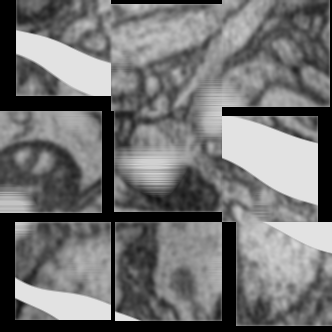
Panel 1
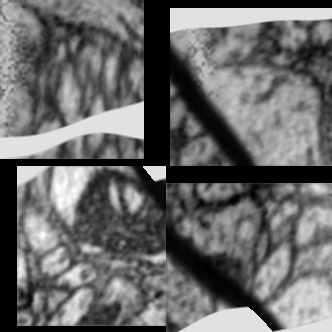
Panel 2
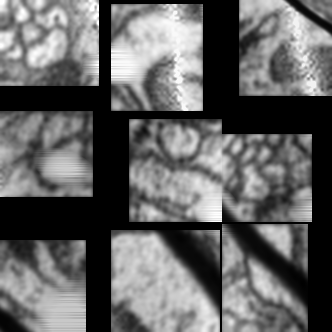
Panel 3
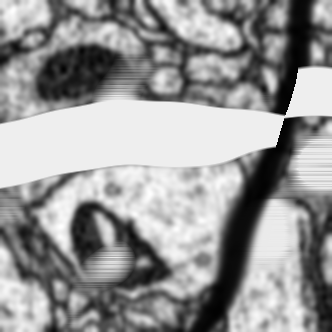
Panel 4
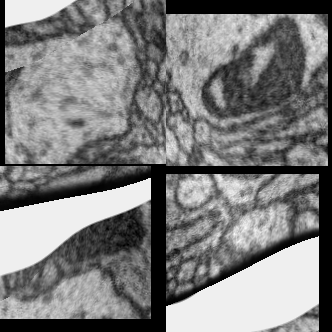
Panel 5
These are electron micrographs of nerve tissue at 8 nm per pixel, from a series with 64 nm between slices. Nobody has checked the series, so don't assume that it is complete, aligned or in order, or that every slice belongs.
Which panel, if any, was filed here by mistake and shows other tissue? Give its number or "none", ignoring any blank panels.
none

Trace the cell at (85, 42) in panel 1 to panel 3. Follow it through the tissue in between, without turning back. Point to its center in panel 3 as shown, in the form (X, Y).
(30, 34)

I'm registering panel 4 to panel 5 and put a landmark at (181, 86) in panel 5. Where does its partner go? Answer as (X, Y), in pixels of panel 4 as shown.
(206, 283)

